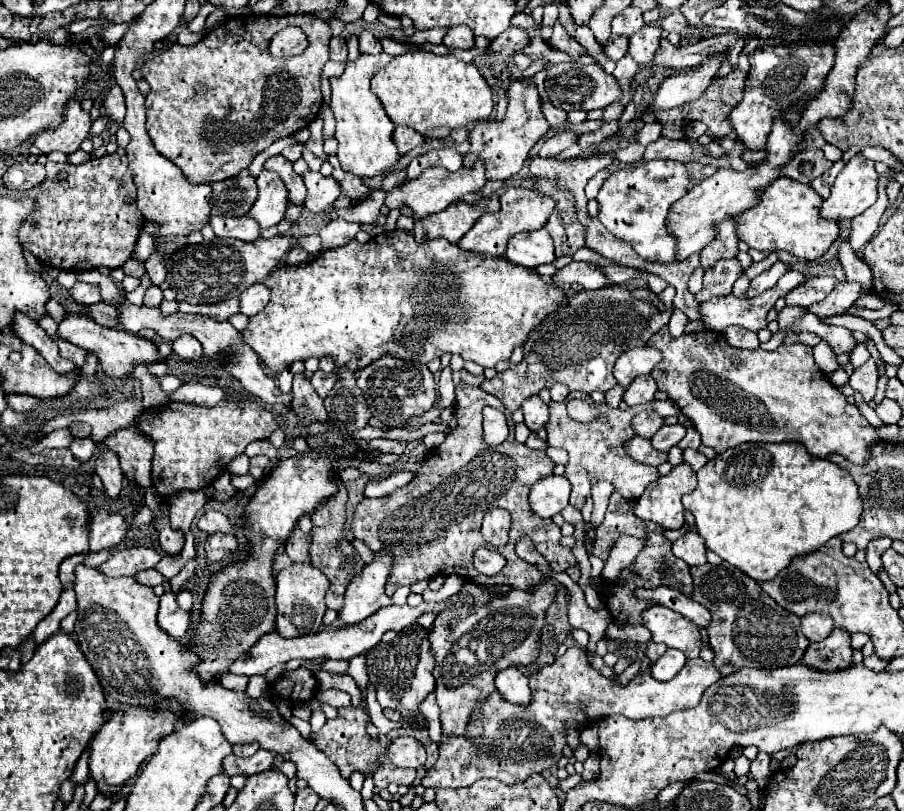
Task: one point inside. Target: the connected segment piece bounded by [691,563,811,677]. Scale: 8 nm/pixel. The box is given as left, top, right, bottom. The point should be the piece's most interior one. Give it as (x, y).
(748, 629)

